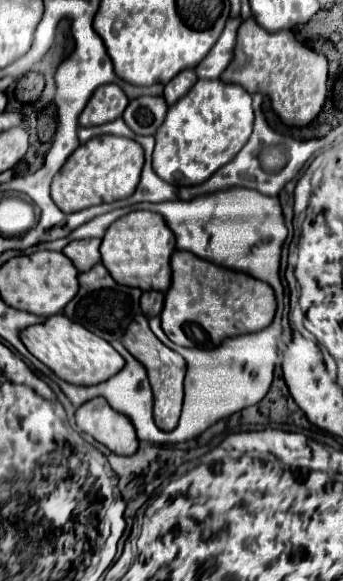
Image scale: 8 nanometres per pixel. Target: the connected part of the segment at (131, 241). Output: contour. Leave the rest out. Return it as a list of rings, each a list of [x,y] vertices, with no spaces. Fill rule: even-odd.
[[[131,211],[107,227],[101,241],[101,263],[121,285],[139,287],[141,291],[167,291],[171,285],[169,259],[173,251],[173,231],[161,215],[151,211]]]

